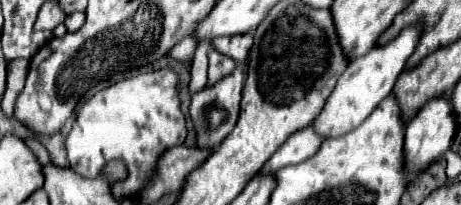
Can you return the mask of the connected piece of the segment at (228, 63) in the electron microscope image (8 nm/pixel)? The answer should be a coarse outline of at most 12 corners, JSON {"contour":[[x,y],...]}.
{"contour":[[209,51],[209,85],[229,75],[235,61]]}

